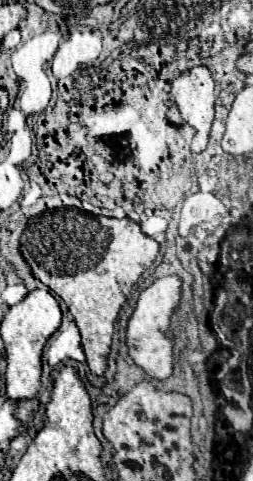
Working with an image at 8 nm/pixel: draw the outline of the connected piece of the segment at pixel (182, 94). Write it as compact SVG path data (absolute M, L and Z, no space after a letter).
M193 67L179 75L171 85L171 95L177 101L181 117L195 129L195 137L191 141L193 153L201 153L207 147L215 105L213 87L215 83L207 67Z

